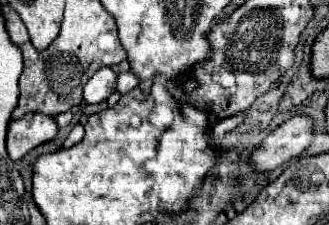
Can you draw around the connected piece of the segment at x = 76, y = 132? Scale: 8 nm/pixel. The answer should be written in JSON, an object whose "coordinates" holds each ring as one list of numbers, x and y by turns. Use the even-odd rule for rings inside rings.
{"coordinates":[[77,123,77,125,71,129,69,137,63,141,63,147,65,147,65,149,69,149,69,147,73,147,75,143,79,143,79,141,83,139,83,133,85,133,85,131,83,131,83,125,81,125,81,123]]}

